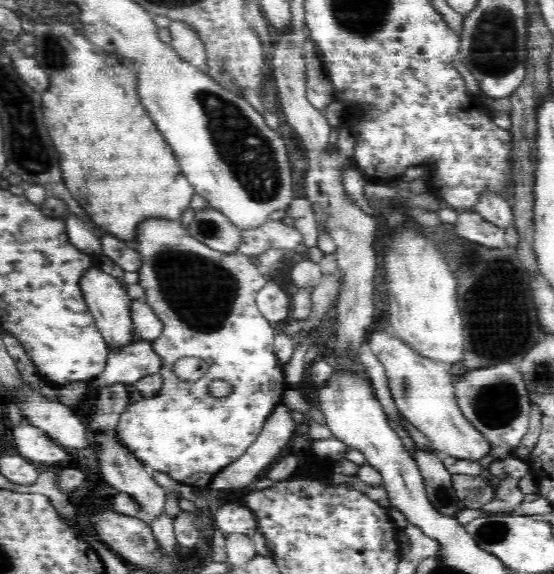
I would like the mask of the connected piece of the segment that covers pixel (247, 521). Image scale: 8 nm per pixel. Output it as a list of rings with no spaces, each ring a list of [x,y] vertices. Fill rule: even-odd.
[[[226,501],[217,508],[214,524],[223,534],[251,535],[258,530],[255,514],[243,503]]]

